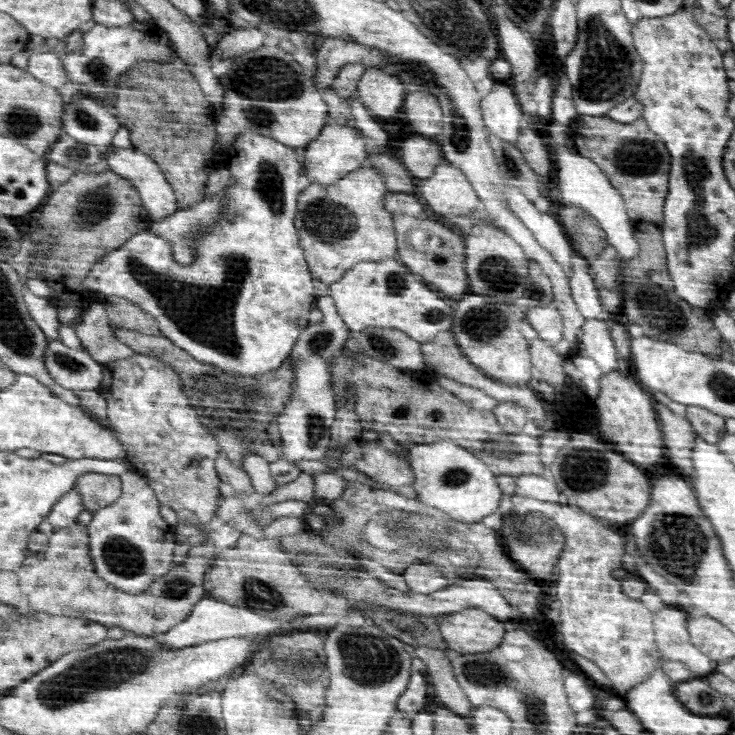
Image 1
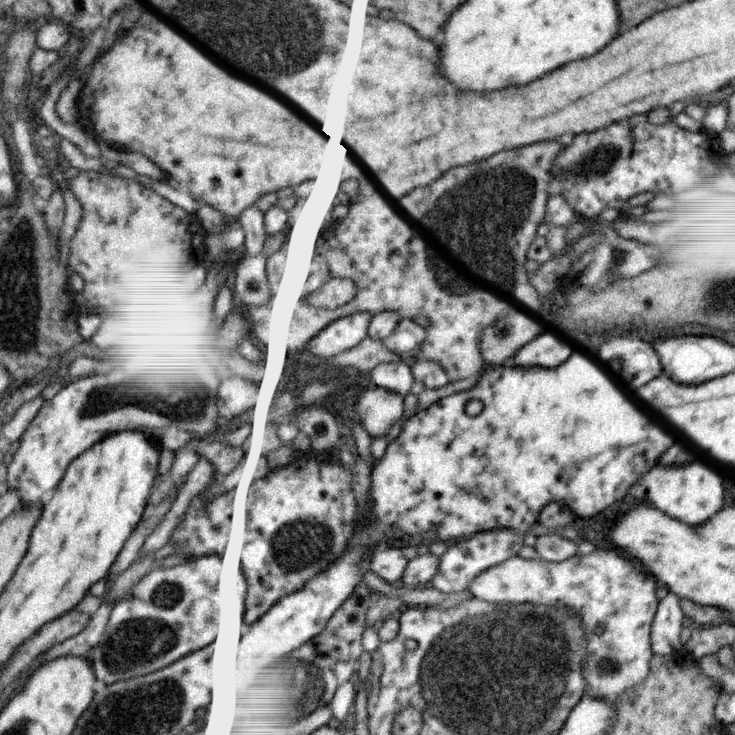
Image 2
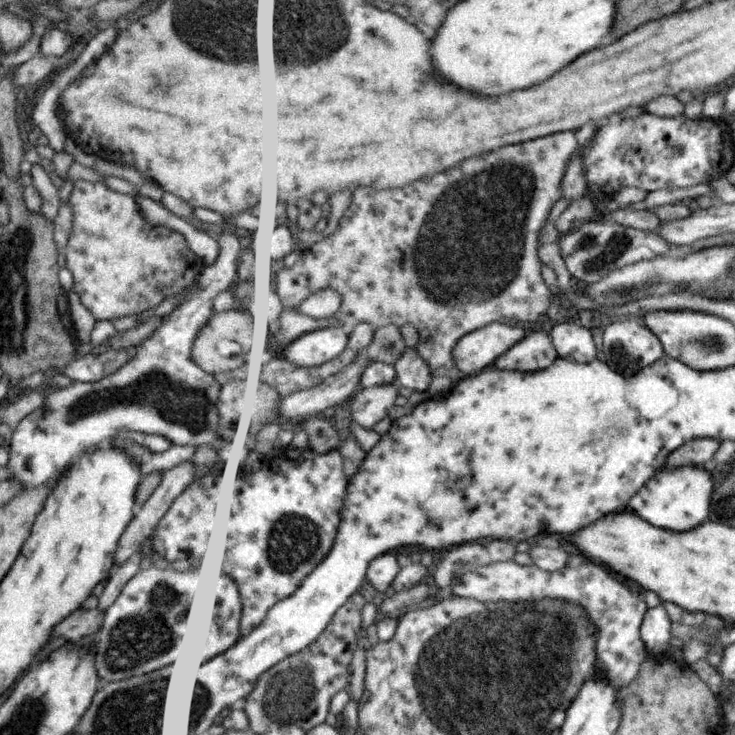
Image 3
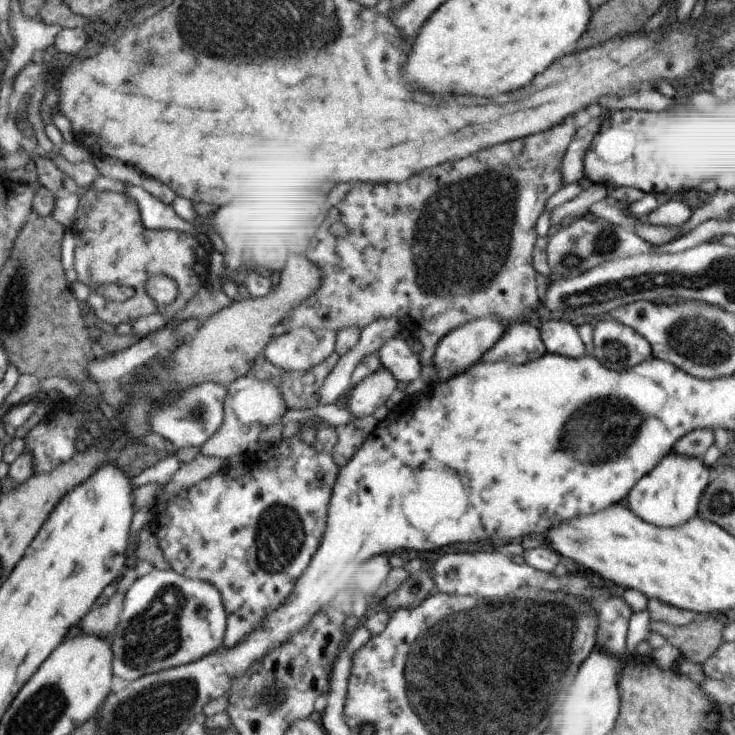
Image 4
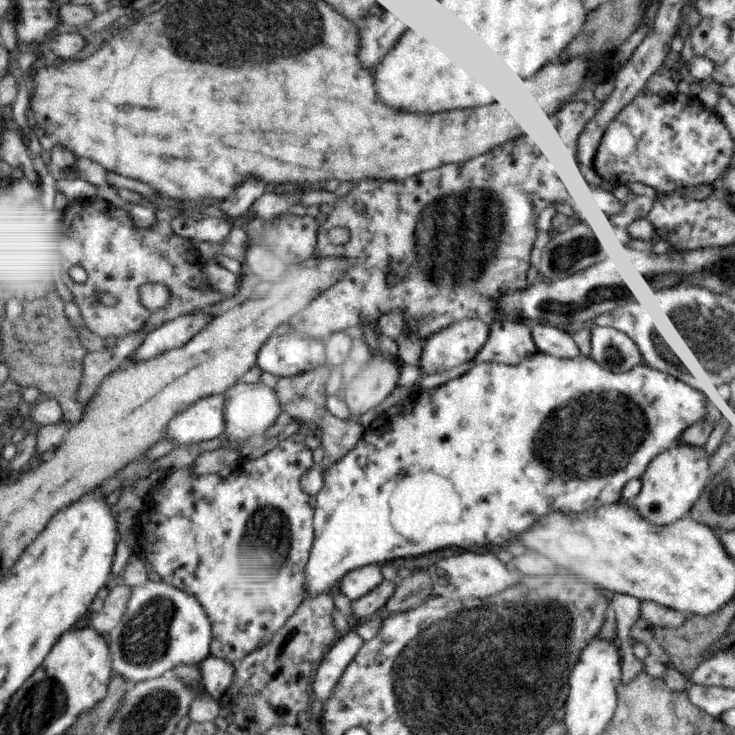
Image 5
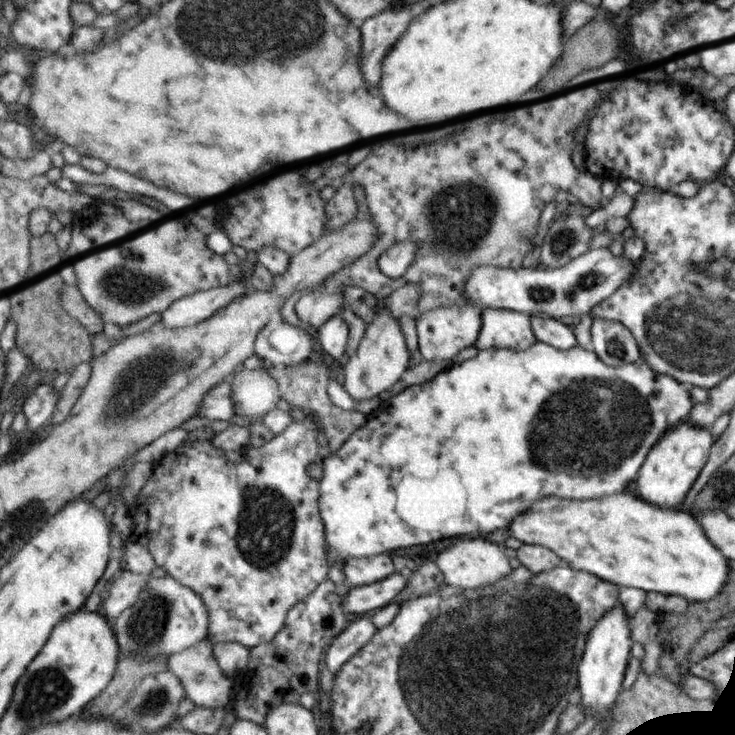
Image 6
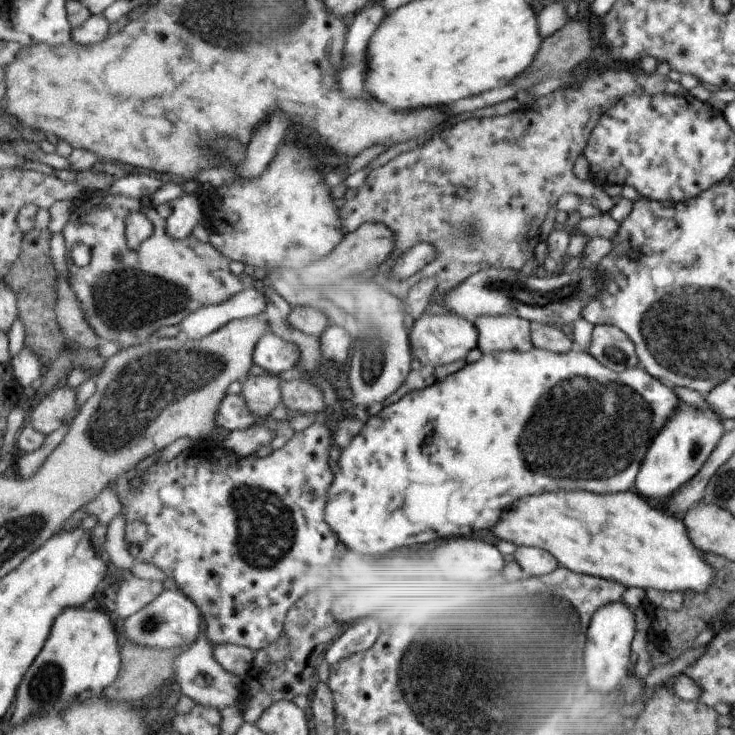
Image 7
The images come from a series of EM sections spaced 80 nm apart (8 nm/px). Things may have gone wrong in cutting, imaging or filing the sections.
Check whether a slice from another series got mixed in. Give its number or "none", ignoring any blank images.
1

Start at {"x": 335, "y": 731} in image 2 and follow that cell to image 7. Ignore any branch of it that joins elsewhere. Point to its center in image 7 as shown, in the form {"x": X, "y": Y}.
{"x": 285, "y": 723}

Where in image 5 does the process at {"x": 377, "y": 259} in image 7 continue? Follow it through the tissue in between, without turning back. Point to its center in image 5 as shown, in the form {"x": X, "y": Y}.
{"x": 131, "y": 412}

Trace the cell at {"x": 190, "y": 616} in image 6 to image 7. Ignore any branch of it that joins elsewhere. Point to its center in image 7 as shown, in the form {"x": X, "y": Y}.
{"x": 173, "y": 621}

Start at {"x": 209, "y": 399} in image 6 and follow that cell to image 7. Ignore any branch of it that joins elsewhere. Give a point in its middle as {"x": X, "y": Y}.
{"x": 235, "y": 415}

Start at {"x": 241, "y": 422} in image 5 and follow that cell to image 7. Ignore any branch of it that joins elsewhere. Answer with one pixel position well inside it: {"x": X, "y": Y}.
{"x": 264, "y": 392}

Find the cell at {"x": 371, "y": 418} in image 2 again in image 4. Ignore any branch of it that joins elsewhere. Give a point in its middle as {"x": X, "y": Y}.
{"x": 374, "y": 391}

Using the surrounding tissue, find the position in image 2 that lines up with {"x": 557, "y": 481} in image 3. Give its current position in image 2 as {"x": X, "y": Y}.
{"x": 567, "y": 471}

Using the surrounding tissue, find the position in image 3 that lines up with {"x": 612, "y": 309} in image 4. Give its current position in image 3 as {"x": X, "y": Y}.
{"x": 620, "y": 310}

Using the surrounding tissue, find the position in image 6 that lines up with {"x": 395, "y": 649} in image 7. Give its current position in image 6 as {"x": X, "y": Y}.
{"x": 395, "y": 648}

